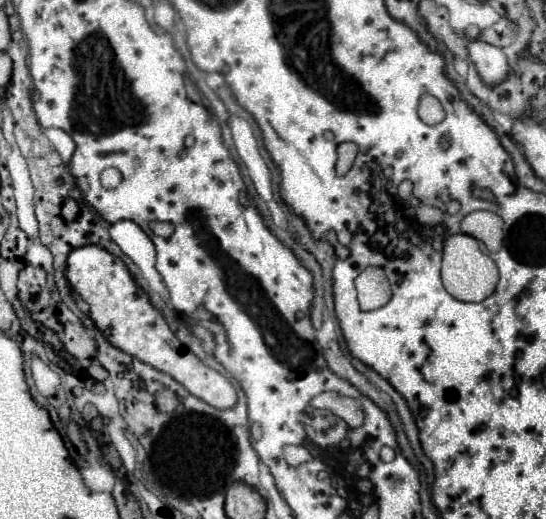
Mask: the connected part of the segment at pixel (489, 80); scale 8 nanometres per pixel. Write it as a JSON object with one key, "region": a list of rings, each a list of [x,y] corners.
{"region":[[[471,40],[467,50],[469,50],[471,62],[477,68],[479,78],[487,86],[497,86],[497,84],[505,82],[505,78],[509,78],[511,66],[509,66],[509,60],[507,60],[507,54],[503,52],[503,48],[497,48],[493,44],[487,44],[481,40]]]}

